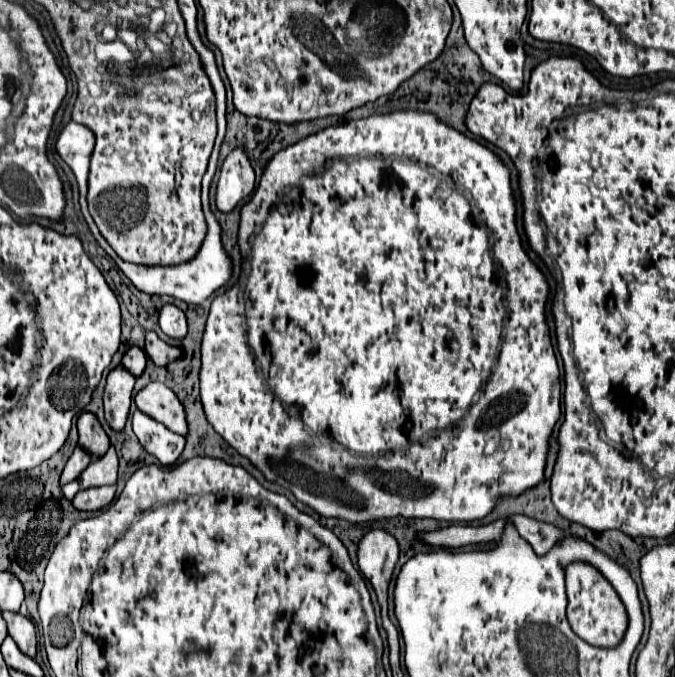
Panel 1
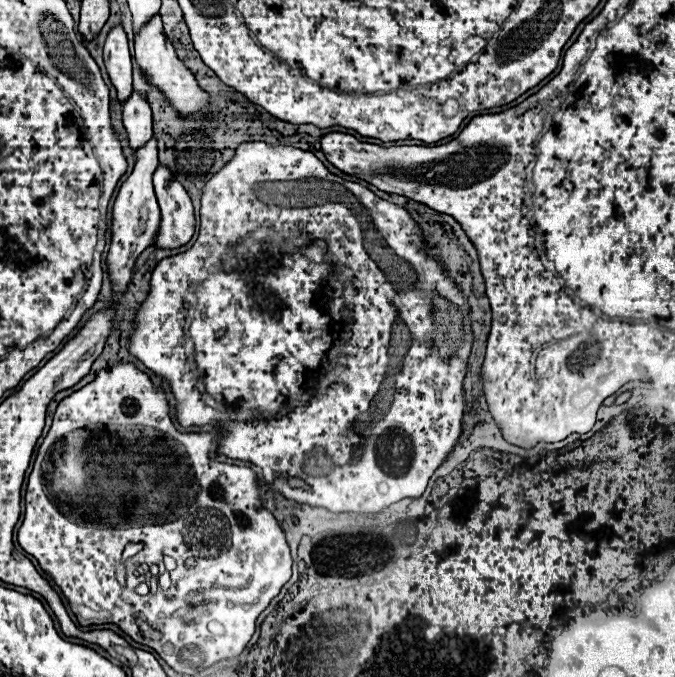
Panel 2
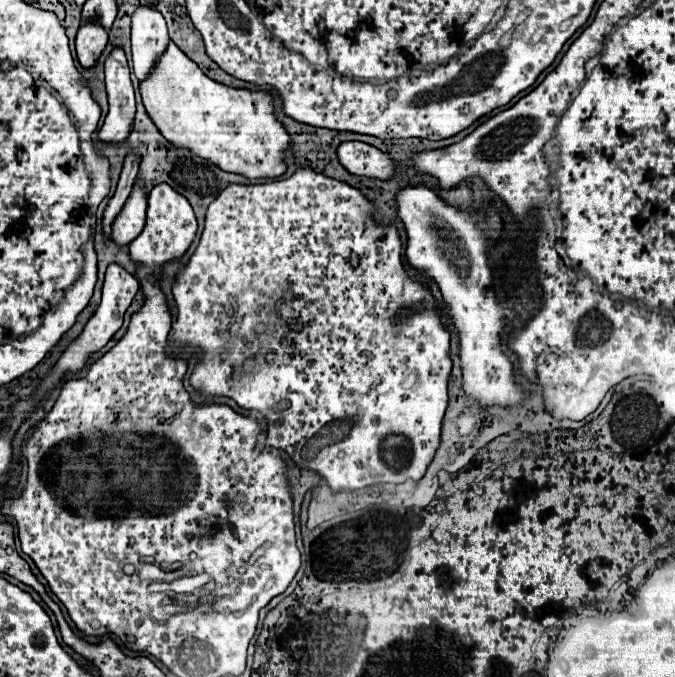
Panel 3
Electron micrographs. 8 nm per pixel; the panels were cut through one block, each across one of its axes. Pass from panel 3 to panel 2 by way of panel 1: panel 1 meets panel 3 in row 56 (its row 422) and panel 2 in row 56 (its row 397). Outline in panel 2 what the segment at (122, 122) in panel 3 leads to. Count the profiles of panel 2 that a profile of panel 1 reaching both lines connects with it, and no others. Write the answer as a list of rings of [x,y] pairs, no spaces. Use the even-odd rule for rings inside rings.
[[[114,26],[108,32],[104,44],[104,62],[108,76],[118,92],[118,100],[124,102],[132,94],[132,56],[122,26]]]

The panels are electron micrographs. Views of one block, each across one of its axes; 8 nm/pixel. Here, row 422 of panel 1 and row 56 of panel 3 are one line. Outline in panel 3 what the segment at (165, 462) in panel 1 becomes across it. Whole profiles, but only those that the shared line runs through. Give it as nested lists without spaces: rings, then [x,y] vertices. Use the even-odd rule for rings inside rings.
[[[138,8],[132,16],[132,62],[134,74],[140,82],[152,74],[168,42],[170,36],[162,14],[154,8]]]

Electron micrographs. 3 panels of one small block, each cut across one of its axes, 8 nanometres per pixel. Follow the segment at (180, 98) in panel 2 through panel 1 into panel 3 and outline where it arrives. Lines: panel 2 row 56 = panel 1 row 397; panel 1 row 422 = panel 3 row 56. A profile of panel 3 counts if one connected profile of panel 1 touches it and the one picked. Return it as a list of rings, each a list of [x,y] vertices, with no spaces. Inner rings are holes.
[[[172,42],[158,60],[152,74],[140,84],[140,92],[150,118],[154,120],[162,136],[176,148],[190,150],[192,154],[214,162],[218,168],[232,174],[242,174],[246,178],[274,178],[286,172],[284,154],[292,146],[292,136],[274,116],[272,92],[252,92],[246,88],[230,88],[218,84],[208,78],[190,58],[186,58],[186,54]]]

